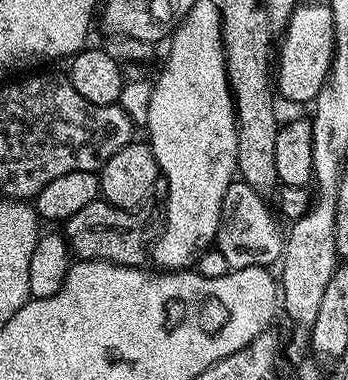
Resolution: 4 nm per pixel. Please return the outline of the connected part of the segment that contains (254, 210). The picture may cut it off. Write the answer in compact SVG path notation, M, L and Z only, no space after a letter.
M234 181L222 197L220 224L216 230L215 250L226 257L229 268L266 267L272 263L279 264L284 253L285 236L282 227L275 223L266 204L265 196L259 195L250 185L243 181Z

